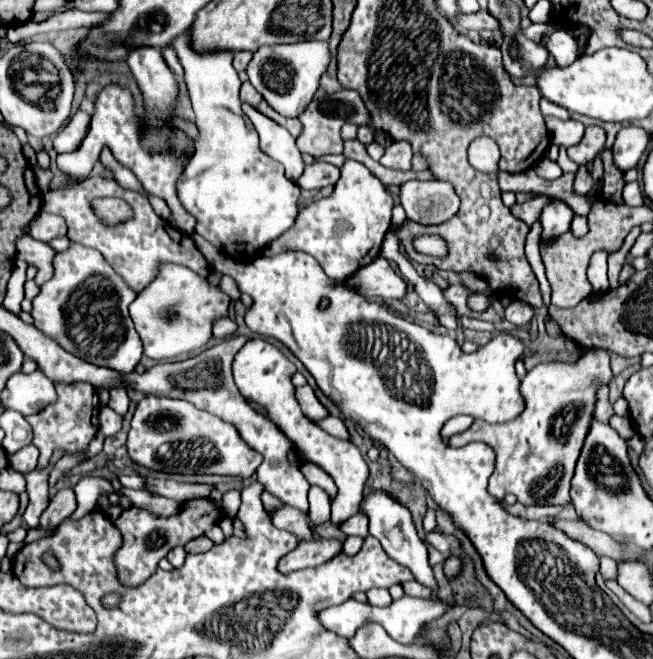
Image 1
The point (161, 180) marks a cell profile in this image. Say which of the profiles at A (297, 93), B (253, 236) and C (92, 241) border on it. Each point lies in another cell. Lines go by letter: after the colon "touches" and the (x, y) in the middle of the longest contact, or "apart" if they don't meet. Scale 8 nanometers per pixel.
A: apart
B: touches (181, 203)
C: touches (179, 230)

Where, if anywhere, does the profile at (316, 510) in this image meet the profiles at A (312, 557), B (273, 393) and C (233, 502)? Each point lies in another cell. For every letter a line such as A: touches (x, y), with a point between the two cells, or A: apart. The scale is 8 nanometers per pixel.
A: apart
B: touches (330, 509)
C: apart

